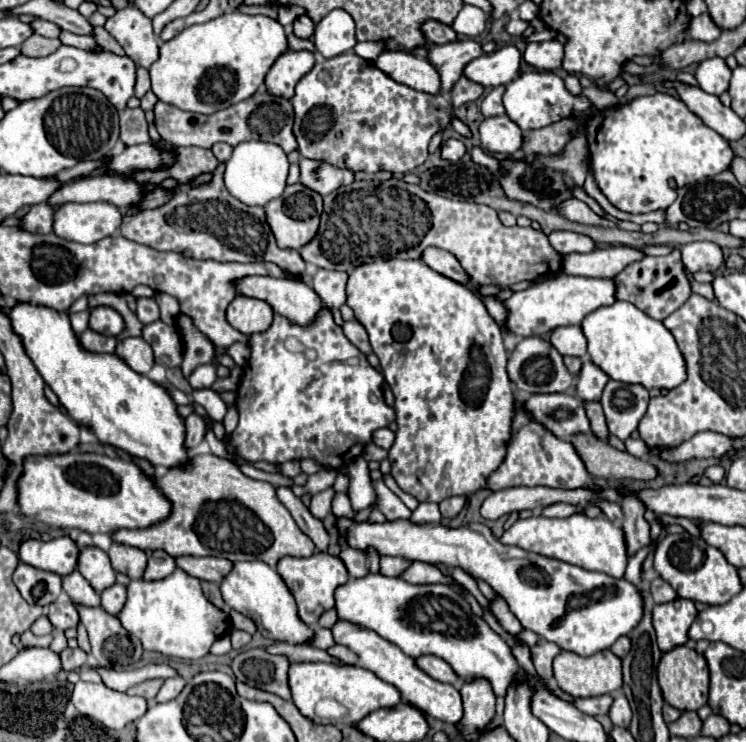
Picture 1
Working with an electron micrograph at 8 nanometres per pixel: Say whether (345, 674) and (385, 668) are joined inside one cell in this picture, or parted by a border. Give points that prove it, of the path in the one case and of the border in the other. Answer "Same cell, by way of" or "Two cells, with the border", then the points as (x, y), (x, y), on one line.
Two cells, with the border (358, 665), (372, 670), (382, 680), (396, 686), (402, 693), (404, 700)

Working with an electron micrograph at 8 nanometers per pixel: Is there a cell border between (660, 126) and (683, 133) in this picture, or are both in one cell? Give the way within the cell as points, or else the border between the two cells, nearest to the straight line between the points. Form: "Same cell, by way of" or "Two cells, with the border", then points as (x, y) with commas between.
Same cell, by way of (685, 138)

